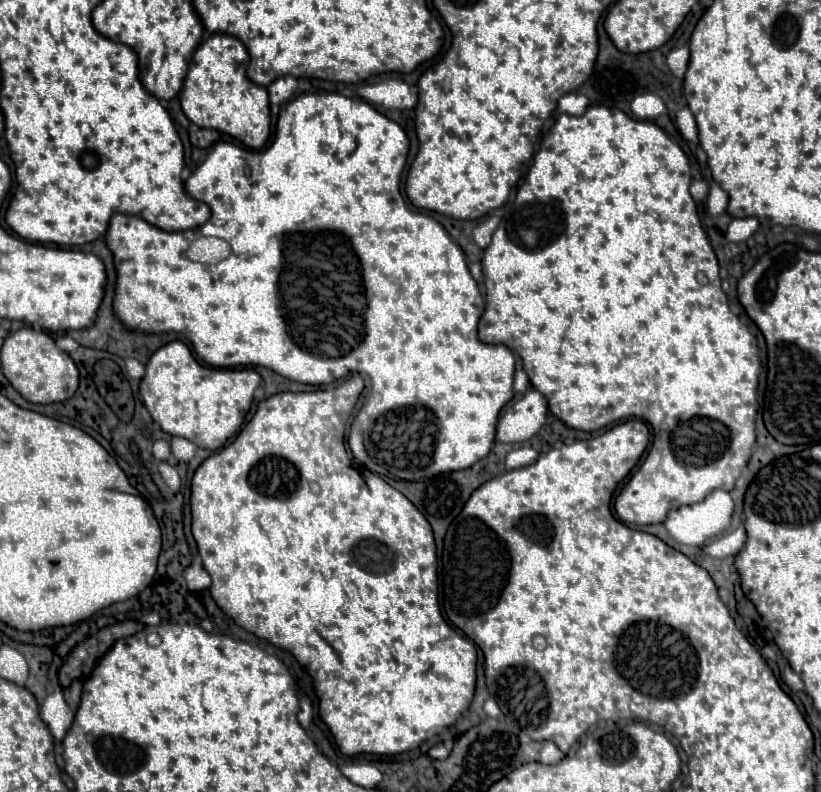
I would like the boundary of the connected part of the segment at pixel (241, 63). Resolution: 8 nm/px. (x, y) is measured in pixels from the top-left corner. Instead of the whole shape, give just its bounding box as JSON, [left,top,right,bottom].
[180,35,270,149]

